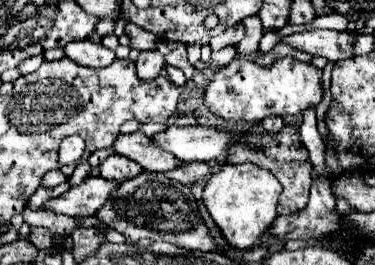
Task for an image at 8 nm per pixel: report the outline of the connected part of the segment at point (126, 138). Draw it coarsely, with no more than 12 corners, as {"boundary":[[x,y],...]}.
{"boundary":[[140,130],[120,134],[112,148],[148,172],[180,166]]}

